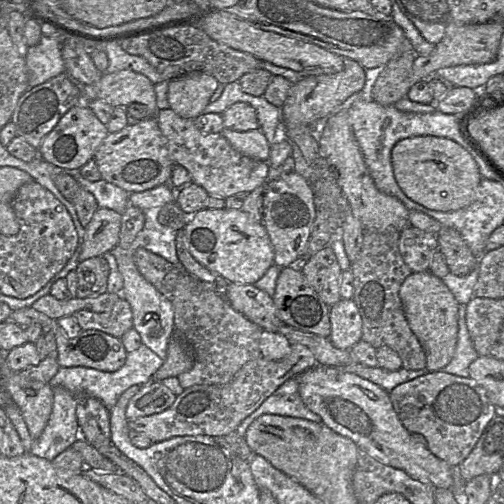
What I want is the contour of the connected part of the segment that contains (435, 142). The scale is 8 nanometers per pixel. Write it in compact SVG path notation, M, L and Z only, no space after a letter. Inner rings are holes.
M418 136L400 140L391 152L394 177L404 194L430 210L450 212L471 205L477 198L481 175L469 151L448 138Z

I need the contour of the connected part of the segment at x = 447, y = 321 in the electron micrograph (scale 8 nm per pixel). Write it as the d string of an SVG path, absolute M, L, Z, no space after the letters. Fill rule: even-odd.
M429 270L409 275L400 288L400 298L408 324L426 353L426 369L429 372L442 371L455 353L459 303L443 279Z

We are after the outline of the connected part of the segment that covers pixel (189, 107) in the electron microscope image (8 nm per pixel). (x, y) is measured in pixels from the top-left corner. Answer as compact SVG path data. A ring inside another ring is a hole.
M203 72L189 73L168 83L170 109L179 116L192 120L203 114L219 86L216 78Z

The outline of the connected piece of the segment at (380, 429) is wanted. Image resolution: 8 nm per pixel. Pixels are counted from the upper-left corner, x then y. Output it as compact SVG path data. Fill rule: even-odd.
M319 365L305 371L299 377L299 394L304 404L322 418L322 422L339 435L350 438L359 448L365 449L382 463L404 470L411 477L435 488L451 489L453 477L451 466L436 457L427 446L415 442L404 427L392 405L389 393L381 386L356 374L345 372L341 367Z

